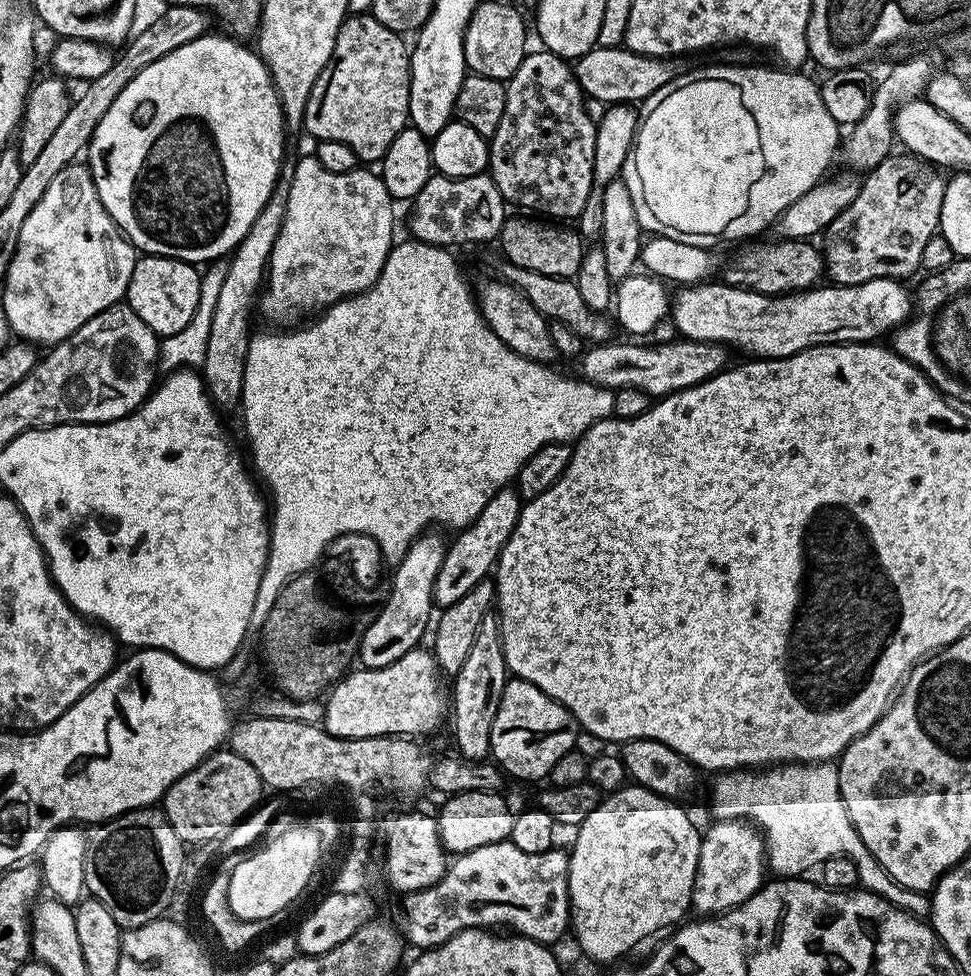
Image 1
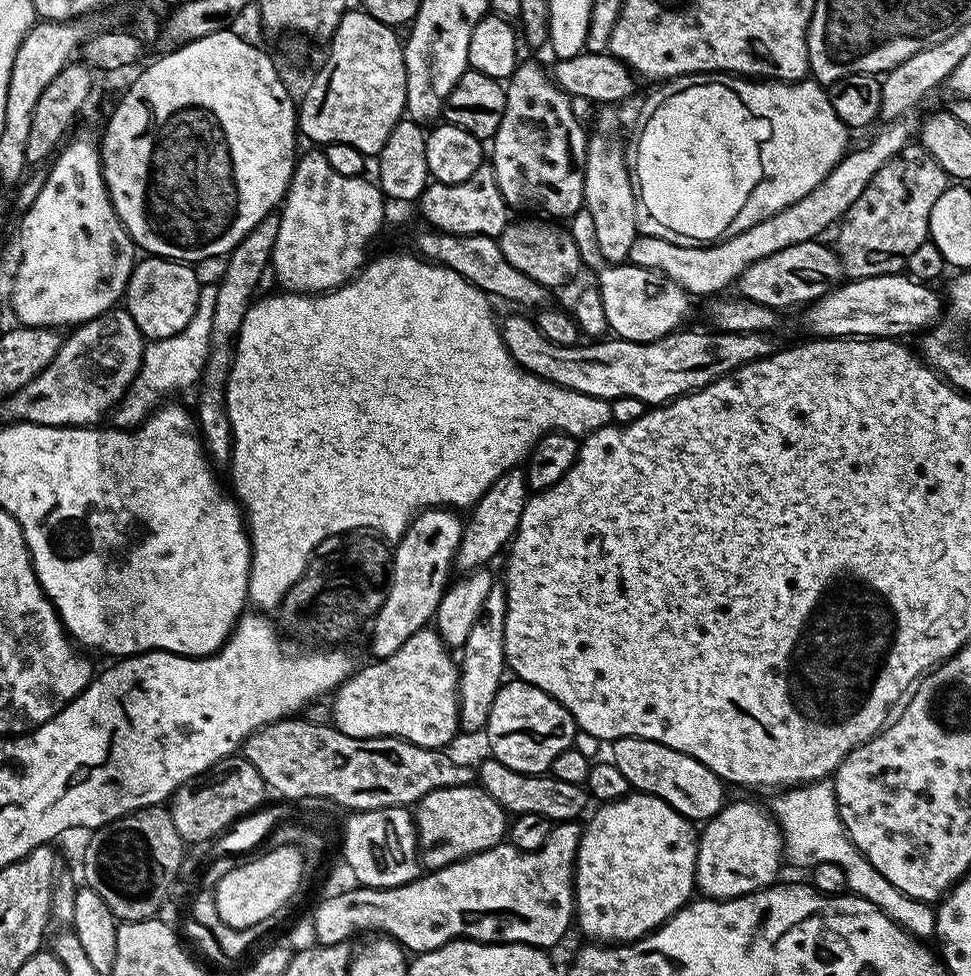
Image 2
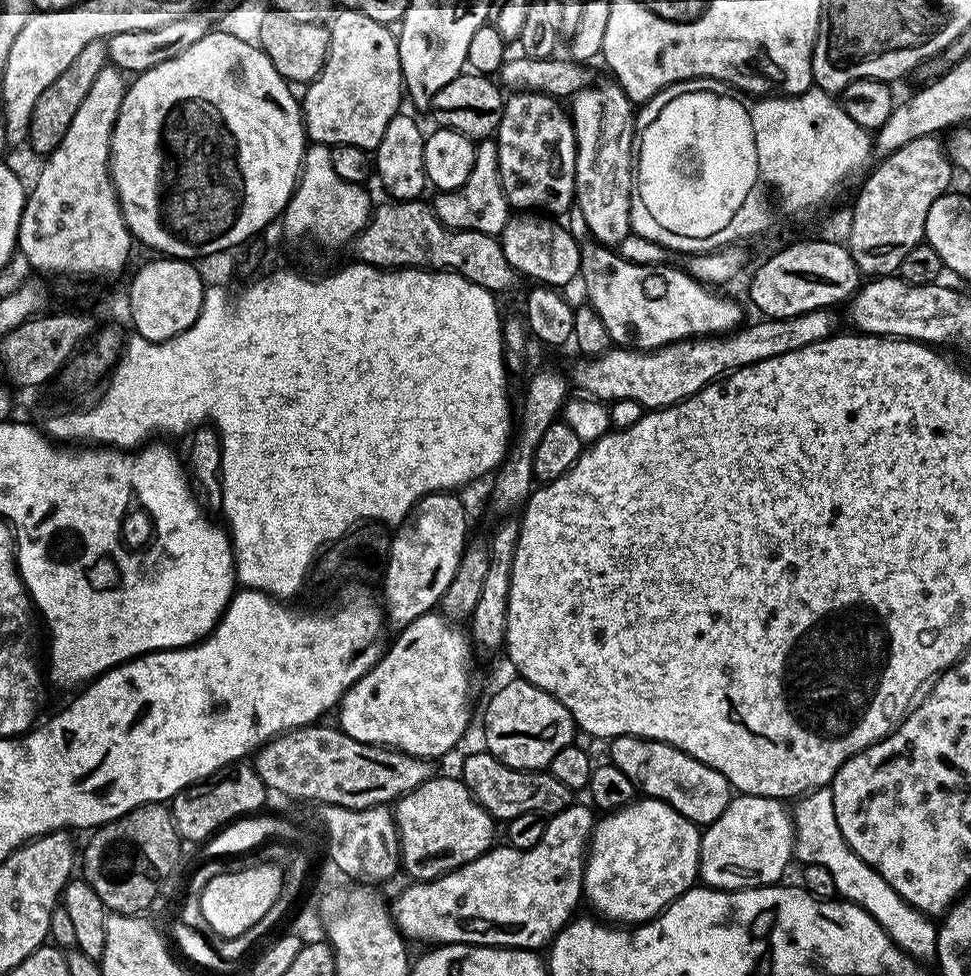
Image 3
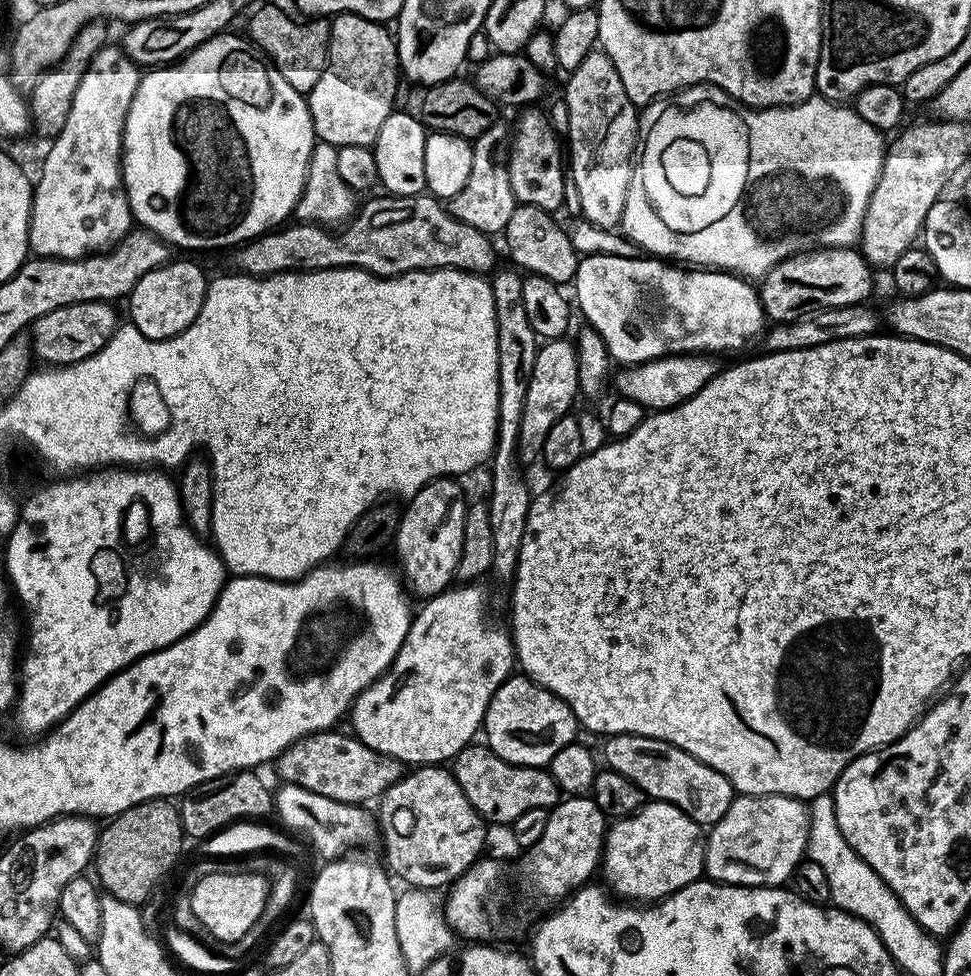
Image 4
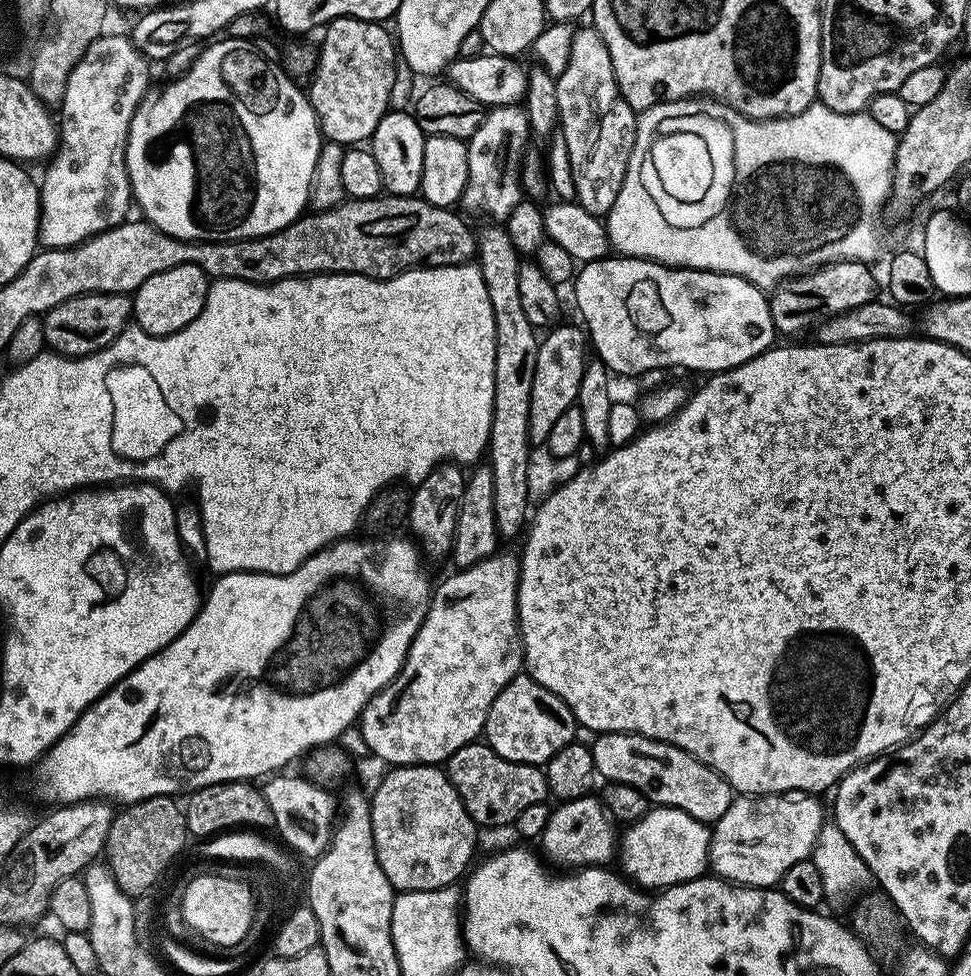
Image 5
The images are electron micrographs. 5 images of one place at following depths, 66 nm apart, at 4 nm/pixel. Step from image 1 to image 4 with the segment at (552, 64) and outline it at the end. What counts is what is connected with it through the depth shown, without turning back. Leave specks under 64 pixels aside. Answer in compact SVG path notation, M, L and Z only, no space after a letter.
M524 110L516 120L512 132L512 148L508 151L510 186L521 205L540 207L551 214L558 213L564 204L564 184L566 188L566 152L562 140L556 137L552 124L540 112Z

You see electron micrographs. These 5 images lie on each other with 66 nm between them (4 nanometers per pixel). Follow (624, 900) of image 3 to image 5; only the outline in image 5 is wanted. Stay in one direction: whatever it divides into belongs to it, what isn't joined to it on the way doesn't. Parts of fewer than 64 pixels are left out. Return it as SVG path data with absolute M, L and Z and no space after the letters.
M652 806L649 807L648 812L644 815L641 820L634 822L633 824L627 825L623 829L622 835L618 840L618 864L620 864L624 869L622 869L623 875L627 877L631 883L639 886L644 890L663 890L665 888L672 888L675 884L684 884L687 880L699 880L709 871L710 865L708 862L708 847L712 841L712 834L709 825L703 820L696 820L690 814L686 814L682 810L677 808L666 808L663 806Z

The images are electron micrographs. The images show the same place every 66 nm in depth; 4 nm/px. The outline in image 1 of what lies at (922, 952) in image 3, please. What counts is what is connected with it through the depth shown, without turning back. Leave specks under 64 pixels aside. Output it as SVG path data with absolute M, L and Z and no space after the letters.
M832 762L781 764L763 770L729 770L719 773L712 784L712 812L716 820L742 820L755 826L766 841L766 864L780 878L800 878L812 867L822 866L835 856L849 856L858 866L859 887L877 892L896 908L912 916L927 917L930 900L918 890L902 888L882 870L866 850L858 830L846 814L838 786L838 767Z

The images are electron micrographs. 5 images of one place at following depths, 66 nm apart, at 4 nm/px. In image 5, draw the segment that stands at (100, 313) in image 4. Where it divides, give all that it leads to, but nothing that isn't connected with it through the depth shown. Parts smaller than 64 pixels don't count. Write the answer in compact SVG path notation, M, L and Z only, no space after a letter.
M123 292L82 294L66 302L58 302L58 306L44 313L44 343L51 351L59 352L61 356L89 356L113 344L124 333L124 329L129 327L131 320L131 295Z

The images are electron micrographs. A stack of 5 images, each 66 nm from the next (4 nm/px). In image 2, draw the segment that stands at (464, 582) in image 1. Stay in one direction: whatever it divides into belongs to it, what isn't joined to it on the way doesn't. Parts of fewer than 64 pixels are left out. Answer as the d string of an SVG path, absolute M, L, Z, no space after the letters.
M513 466L501 476L482 494L477 504L472 505L466 516L464 533L460 539L460 545L456 551L455 567L460 568L461 573L472 574L475 568L483 566L487 560L492 560L511 541L516 534L516 527L520 525L520 519L524 513L524 507L528 504L530 489L523 471Z

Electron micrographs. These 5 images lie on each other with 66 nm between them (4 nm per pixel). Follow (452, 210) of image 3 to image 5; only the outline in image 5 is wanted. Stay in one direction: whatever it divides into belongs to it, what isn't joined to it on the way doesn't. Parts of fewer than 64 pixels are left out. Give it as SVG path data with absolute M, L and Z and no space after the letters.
M507 104L485 111L482 126L478 126L478 130L474 130L474 134L466 141L468 181L459 203L465 213L477 212L478 215L488 216L484 218L491 218L496 222L507 221L511 211L522 200L520 170L524 166L528 140L530 141L528 119L523 107Z

